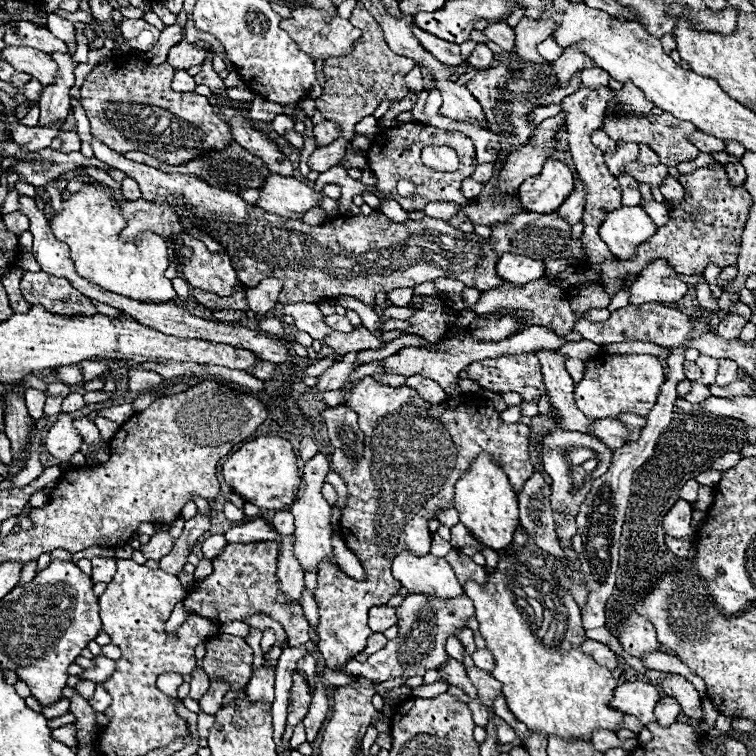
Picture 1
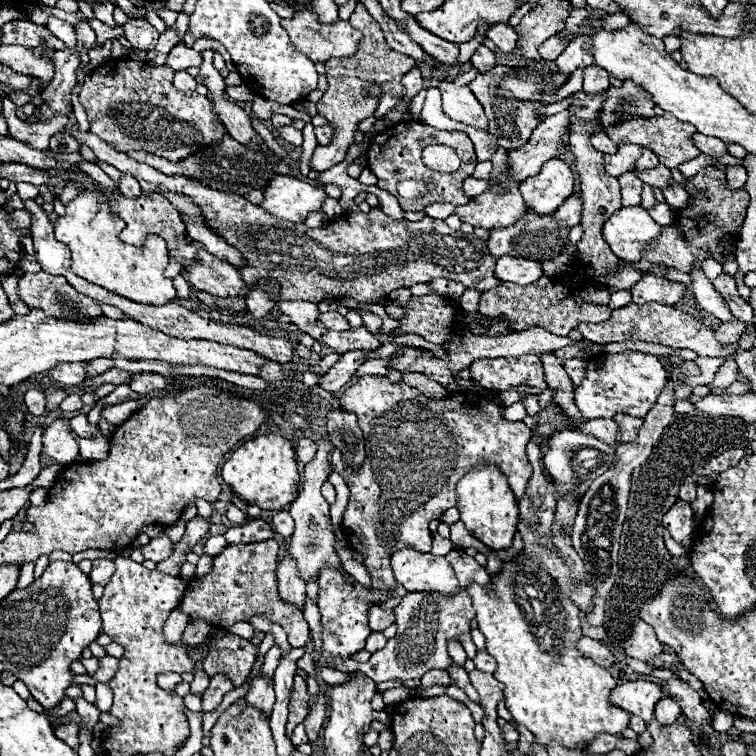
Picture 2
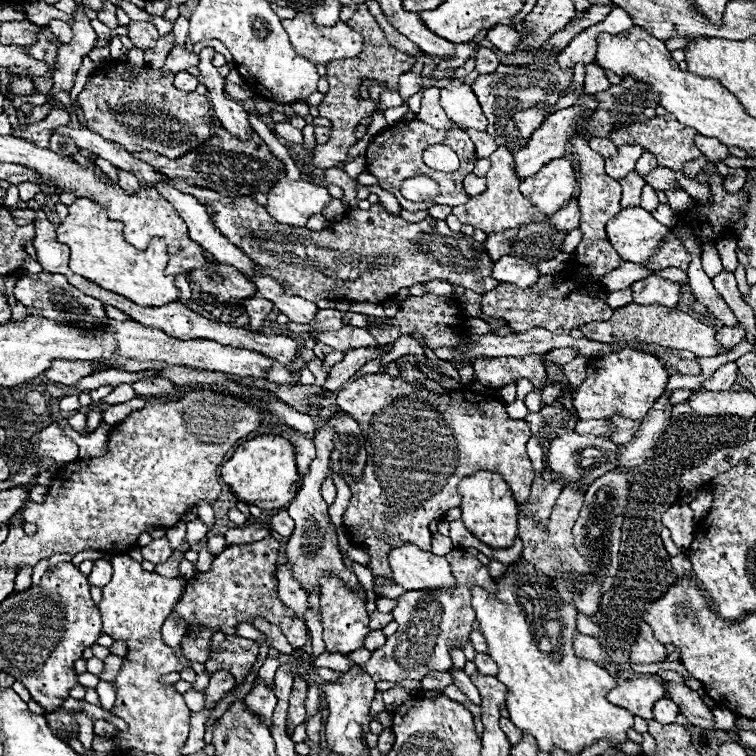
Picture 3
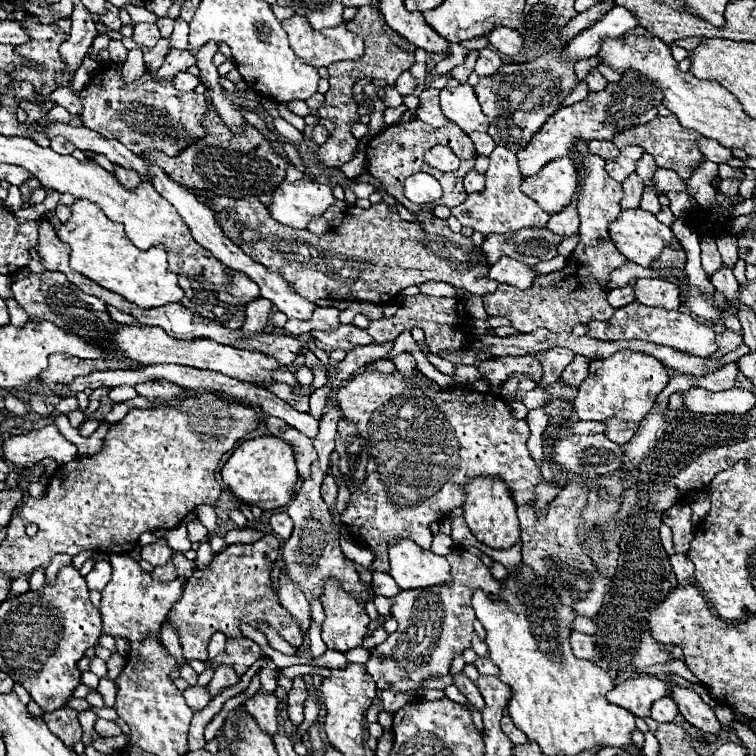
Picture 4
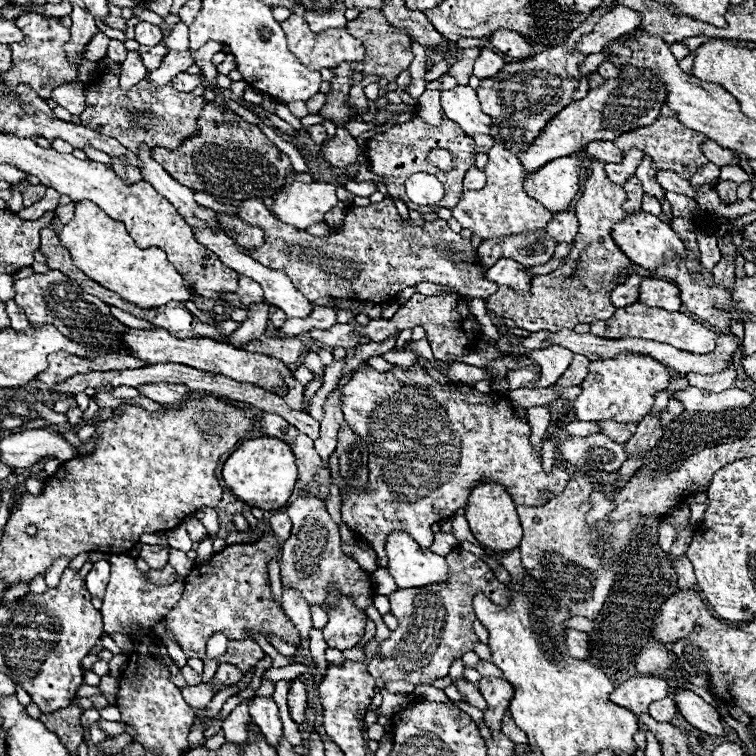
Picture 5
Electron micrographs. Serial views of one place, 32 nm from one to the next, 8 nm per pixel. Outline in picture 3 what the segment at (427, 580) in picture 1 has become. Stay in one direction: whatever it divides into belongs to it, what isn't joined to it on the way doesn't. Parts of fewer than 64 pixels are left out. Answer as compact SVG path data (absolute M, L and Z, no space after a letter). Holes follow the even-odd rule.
M404 544L390 552L390 566L396 584L406 590L452 590L456 580L444 556L422 552L414 544Z

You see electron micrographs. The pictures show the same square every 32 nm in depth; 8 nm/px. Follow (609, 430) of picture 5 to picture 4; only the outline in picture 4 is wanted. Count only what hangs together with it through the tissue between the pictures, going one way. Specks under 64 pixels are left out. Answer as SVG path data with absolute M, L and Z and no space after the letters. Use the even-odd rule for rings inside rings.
M606 420L606 436L616 444L626 444L636 434L638 422L628 420Z

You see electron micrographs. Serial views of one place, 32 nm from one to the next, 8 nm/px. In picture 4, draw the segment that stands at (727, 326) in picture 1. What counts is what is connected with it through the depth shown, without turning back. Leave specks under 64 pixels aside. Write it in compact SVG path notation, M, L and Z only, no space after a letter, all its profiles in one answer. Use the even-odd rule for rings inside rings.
M724 328L722 332L716 334L716 342L718 342L718 352L716 352L716 356L712 356L712 358L720 358L720 356L728 354L728 352L734 350L736 346L740 346L744 340L742 340L742 332L734 332L734 330Z

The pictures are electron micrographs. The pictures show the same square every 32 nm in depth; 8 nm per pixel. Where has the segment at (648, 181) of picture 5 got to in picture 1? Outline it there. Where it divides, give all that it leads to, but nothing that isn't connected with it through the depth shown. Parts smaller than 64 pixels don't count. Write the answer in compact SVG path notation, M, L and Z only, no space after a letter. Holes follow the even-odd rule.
M640 144L640 154L638 154L636 160L640 164L644 164L644 166L652 166L652 164L658 164L660 162L658 156L656 156L656 152L652 152L652 148L648 148L646 144Z

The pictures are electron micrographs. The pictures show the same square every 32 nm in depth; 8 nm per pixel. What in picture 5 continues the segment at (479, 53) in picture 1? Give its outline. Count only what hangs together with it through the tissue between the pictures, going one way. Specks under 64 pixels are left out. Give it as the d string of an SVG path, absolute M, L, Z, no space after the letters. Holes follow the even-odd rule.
M482 48L478 60L474 62L474 74L478 78L494 76L494 74L498 74L502 70L502 66L504 66L504 60L496 52L492 52L488 48Z

